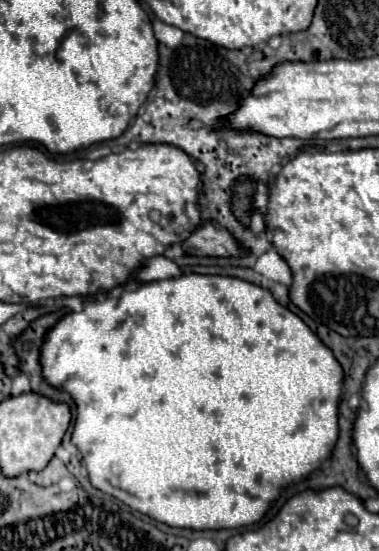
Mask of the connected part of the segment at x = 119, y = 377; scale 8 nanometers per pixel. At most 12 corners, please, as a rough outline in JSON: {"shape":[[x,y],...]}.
{"shape":[[268,289],[86,301],[40,361],[90,483],[258,523],[344,371]]}

